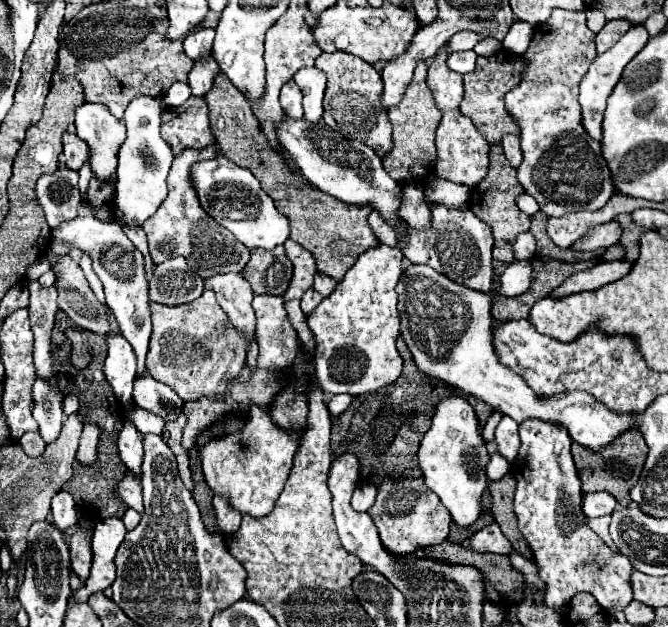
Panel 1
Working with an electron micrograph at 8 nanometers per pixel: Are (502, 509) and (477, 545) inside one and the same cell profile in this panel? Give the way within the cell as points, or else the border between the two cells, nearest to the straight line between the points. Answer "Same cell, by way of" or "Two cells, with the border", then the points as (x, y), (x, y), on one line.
Two cells, with the border (495, 522), (500, 526), (502, 533), (504, 533), (504, 535), (508, 538), (508, 541), (510, 541), (510, 543), (512, 544), (513, 552)

